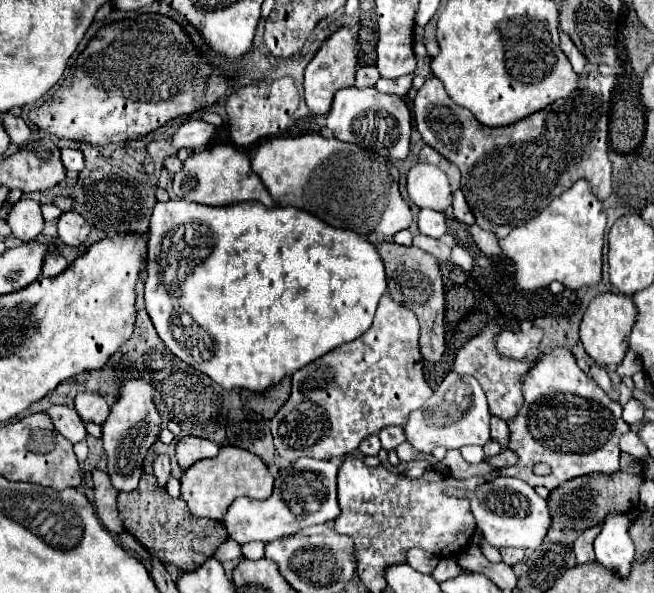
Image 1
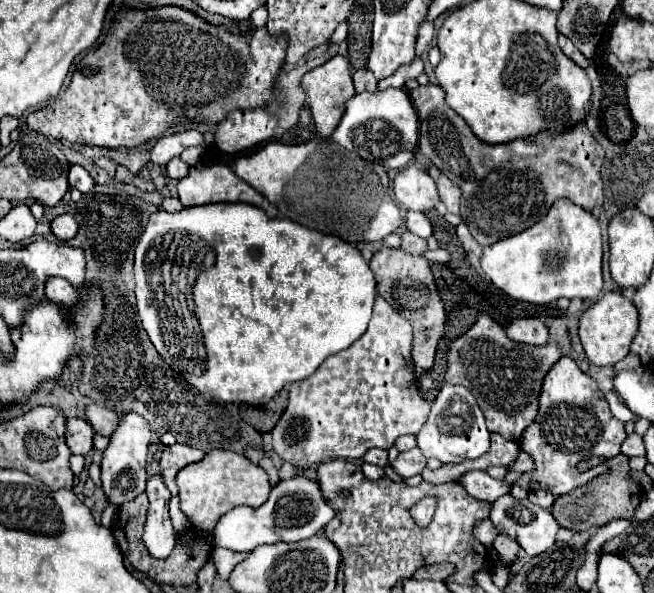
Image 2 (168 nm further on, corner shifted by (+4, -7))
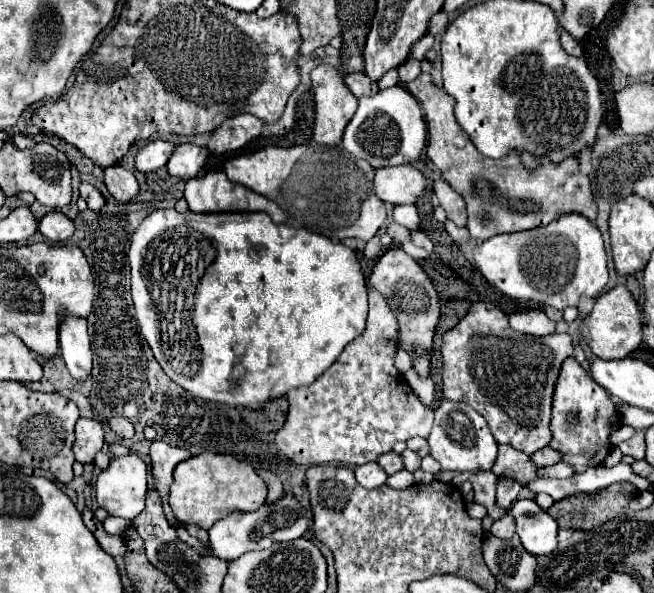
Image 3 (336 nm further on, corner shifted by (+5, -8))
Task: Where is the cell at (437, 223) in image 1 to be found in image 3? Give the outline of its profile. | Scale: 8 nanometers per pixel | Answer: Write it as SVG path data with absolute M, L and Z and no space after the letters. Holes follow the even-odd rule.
M398 205L398 207L394 207L392 217L394 217L396 223L404 225L410 231L418 231L418 227L420 227L420 217L418 217L418 211L416 211L414 205Z

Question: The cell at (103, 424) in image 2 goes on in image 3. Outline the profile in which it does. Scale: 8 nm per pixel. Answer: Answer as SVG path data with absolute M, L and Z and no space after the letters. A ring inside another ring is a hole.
M112 417L112 419L108 421L108 427L110 427L116 435L120 435L120 437L124 437L124 439L130 439L130 437L134 435L134 427L132 427L132 423L130 423L126 417Z

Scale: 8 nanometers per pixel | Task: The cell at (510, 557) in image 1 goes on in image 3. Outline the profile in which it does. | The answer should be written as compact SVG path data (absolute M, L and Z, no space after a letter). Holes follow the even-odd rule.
M504 515L502 519L494 521L490 533L492 533L494 537L498 537L498 539L512 539L512 537L516 535L514 527L516 527L516 525L514 525L514 519L512 519L510 515Z

